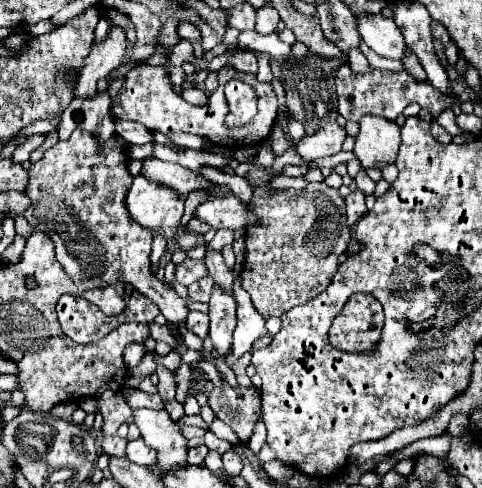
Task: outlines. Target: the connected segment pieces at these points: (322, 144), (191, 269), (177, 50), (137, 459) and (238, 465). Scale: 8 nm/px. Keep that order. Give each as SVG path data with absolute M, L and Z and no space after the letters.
M334 121L334 123L328 123L326 127L322 127L320 131L316 131L314 135L302 137L296 145L296 151L306 161L320 159L320 157L330 157L330 155L336 155L342 149L344 139L346 139L344 127L340 127Z
M186 259L184 263L180 263L180 265L176 265L176 281L178 283L182 283L182 285L190 285L190 283L194 283L194 281L198 281L198 279L202 279L202 277L206 277L208 275L208 271L206 271L206 265L204 265L204 261L196 261L196 259Z
M186 39L186 41L178 41L170 53L168 53L168 67L178 67L178 65L184 65L184 63L194 63L199 66L201 70L207 70L208 62L203 59L197 58L194 55L194 49L192 49L192 43Z
M142 439L136 441L128 441L128 459L136 465L154 465L156 463L156 451L152 451L152 447L148 447Z
M228 451L226 455L222 455L222 461L224 461L224 467L226 471L242 471L242 457L236 453L236 451Z

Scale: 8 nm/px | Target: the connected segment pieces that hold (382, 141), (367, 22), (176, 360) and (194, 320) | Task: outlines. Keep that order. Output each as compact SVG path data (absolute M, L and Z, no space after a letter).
M364 115L360 119L360 133L356 137L354 153L362 167L384 167L396 161L400 147L400 125L378 115Z
M362 13L358 17L358 31L360 31L364 43L378 55L396 59L396 61L404 59L408 47L404 43L402 31L396 27L394 19L384 19L380 15Z
M152 351L150 355L154 357L156 365L164 365L164 367L168 367L168 369L172 369L172 371L176 371L176 369L180 367L180 355L178 355L176 351L170 351L168 355L158 355L156 351Z
M190 311L188 319L186 319L186 327L196 337L206 339L208 337L208 315L206 313L200 313L200 311Z

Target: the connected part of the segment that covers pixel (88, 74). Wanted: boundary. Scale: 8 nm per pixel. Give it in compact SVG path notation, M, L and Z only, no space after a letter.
M120 27L110 29L110 35L104 43L94 45L90 55L84 59L82 69L76 75L72 87L74 97L90 99L96 95L96 85L100 77L106 77L110 71L126 63L126 33Z

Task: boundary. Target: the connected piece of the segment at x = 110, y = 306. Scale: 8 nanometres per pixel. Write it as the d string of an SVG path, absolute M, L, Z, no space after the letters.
M114 283L102 289L92 289L86 293L80 293L84 299L90 299L94 305L100 307L102 313L108 315L118 315L122 313L122 295L124 293L124 285L122 283Z

